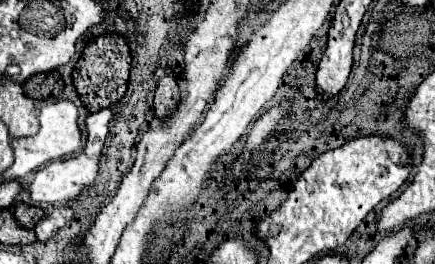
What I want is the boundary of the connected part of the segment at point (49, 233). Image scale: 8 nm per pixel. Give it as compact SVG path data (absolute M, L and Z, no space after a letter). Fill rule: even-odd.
M56 206L48 216L44 216L44 218L36 224L36 228L34 228L36 238L38 238L38 240L48 240L48 238L52 238L70 218L72 218L72 210L70 210L68 206Z

